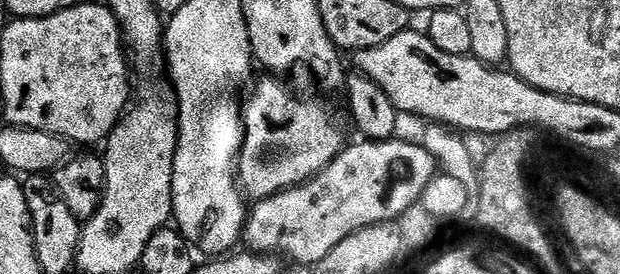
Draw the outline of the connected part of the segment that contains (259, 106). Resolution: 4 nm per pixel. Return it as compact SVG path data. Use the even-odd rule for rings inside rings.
M283 80L260 81L242 105L242 145L248 149L248 162L242 165L242 189L249 198L272 197L318 176L345 148L344 133L336 117L320 101L299 101L283 85Z

